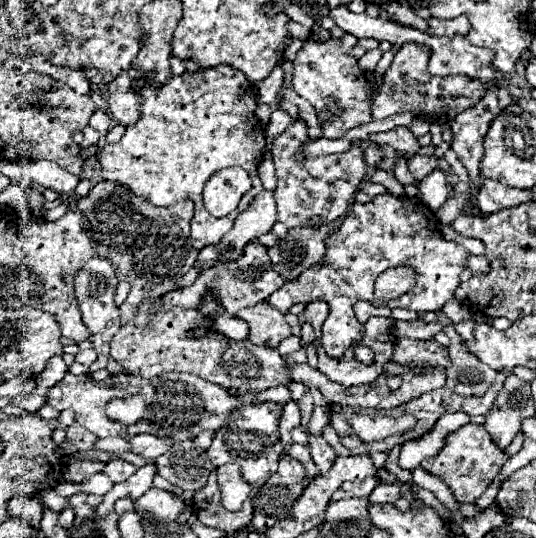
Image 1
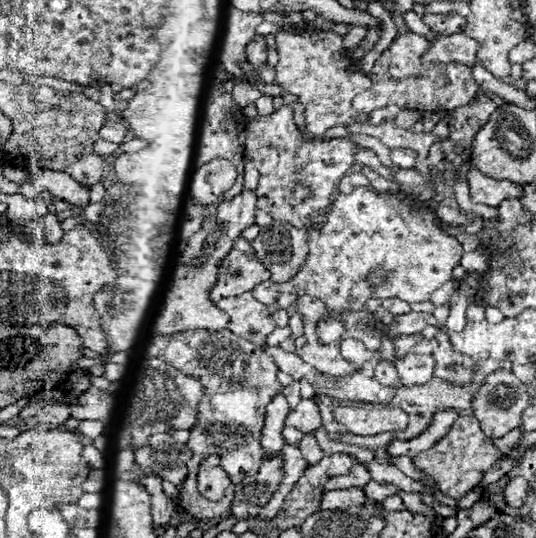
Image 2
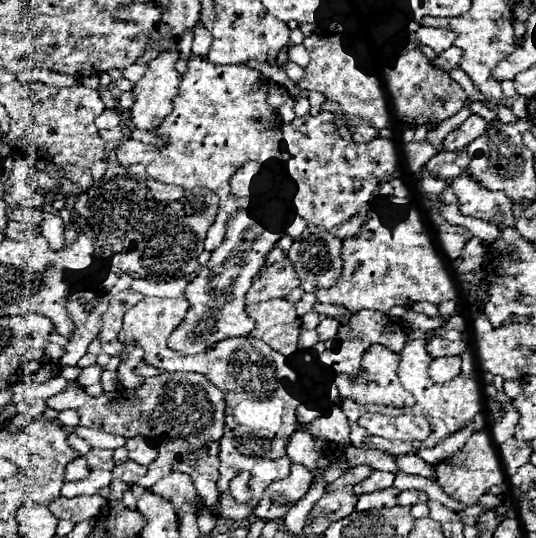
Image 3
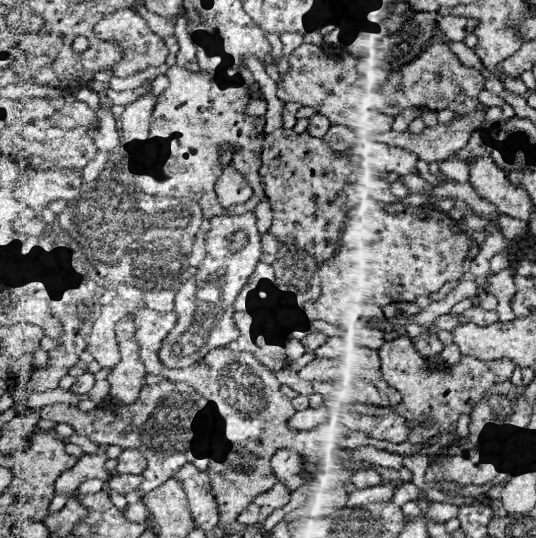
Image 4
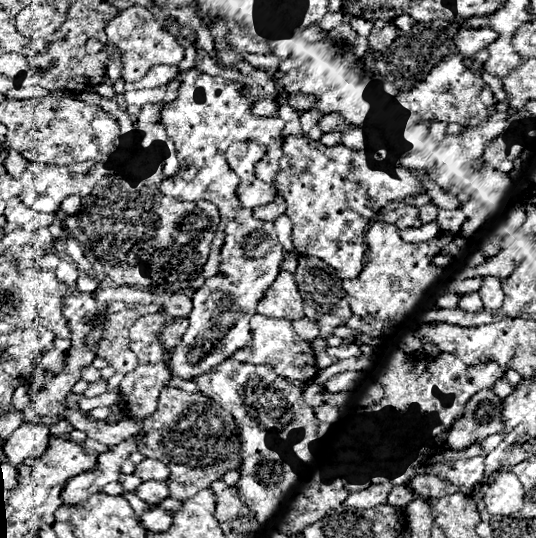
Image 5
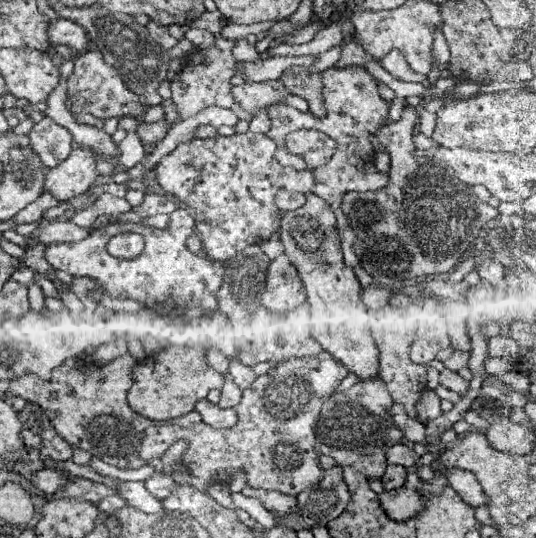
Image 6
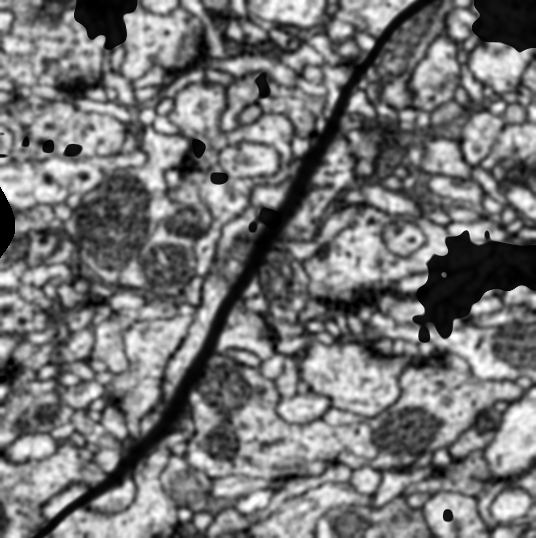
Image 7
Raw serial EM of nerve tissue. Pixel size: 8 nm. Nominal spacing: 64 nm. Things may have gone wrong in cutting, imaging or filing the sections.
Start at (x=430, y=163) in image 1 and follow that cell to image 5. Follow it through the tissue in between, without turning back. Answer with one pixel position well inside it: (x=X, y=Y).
(x=330, y=193)

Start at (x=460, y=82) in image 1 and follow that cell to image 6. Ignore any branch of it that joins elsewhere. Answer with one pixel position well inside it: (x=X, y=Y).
(x=94, y=88)

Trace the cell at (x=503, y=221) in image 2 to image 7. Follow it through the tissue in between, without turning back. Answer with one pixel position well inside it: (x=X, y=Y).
(x=519, y=293)

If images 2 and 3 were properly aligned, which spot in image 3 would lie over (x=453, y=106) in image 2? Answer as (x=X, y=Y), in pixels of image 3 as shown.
(x=442, y=119)

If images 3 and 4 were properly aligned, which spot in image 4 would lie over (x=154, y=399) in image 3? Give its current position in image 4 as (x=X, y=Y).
(x=147, y=407)

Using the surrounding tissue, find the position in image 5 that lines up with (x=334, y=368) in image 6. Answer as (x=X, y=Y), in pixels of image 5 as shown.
(x=213, y=380)

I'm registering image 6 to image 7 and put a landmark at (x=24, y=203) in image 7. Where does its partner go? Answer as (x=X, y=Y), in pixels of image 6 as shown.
(x=527, y=195)

